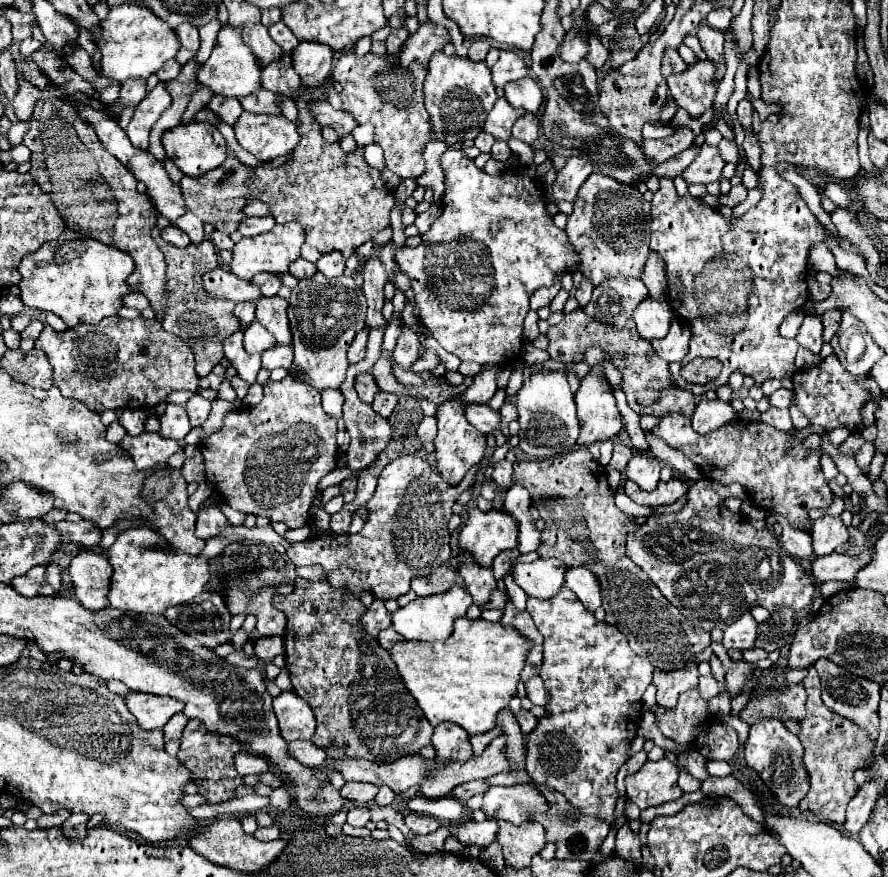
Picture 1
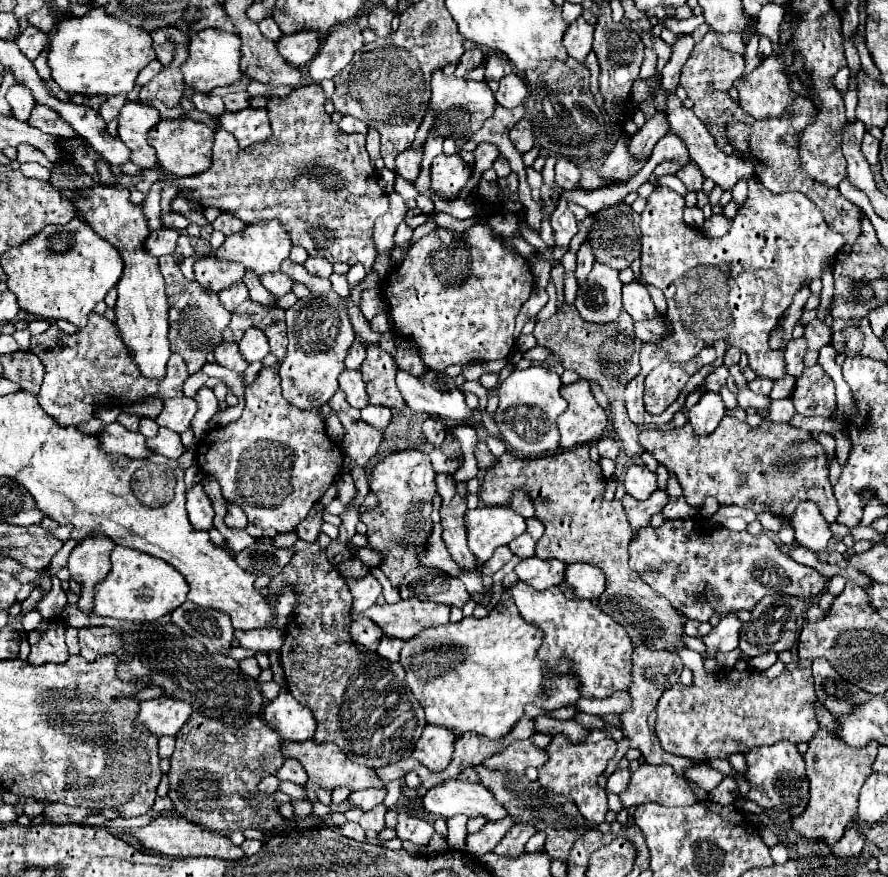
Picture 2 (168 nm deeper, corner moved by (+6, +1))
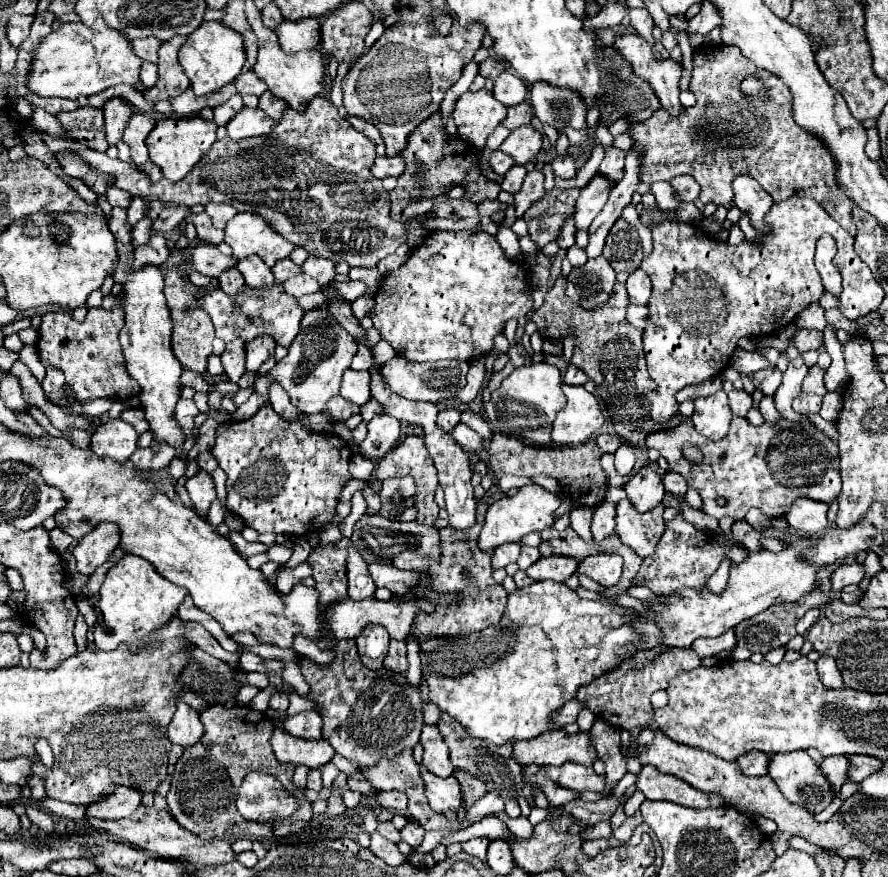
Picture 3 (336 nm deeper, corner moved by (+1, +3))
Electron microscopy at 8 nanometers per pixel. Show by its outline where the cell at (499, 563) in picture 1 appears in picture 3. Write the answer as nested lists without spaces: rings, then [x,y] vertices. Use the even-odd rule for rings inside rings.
[[[520,543],[498,545],[492,555],[492,569],[500,569],[500,567],[506,567],[508,563],[516,563],[518,555],[520,555]]]

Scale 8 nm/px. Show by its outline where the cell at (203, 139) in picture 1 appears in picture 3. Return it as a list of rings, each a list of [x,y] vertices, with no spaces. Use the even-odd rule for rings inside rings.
[[[198,115],[160,119],[152,129],[150,137],[146,139],[150,159],[162,169],[168,181],[180,181],[182,177],[186,177],[186,173],[192,171],[192,167],[202,159],[202,155],[208,153],[208,149],[216,141],[216,127],[218,125],[214,121],[204,121]]]

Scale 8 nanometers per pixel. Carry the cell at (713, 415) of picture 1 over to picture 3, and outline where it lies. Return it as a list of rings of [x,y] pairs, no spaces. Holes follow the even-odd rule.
[[[718,391],[708,397],[696,399],[696,409],[692,415],[692,421],[696,425],[696,431],[708,439],[722,439],[728,431],[732,419],[732,411],[728,407],[726,391]]]

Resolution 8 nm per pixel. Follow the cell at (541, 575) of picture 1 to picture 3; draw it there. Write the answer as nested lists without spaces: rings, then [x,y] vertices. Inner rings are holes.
[[[540,557],[534,565],[526,569],[526,573],[534,579],[552,579],[552,581],[566,581],[578,567],[578,561],[574,557]]]

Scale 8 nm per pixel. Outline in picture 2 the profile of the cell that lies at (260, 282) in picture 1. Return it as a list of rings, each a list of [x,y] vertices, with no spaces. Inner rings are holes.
[[[265,273],[265,275],[261,275],[261,283],[265,283],[265,287],[275,295],[275,297],[283,297],[283,295],[287,295],[287,293],[291,293],[291,289],[293,289],[293,285],[295,285],[295,281],[289,277],[289,275],[285,275],[285,273]]]

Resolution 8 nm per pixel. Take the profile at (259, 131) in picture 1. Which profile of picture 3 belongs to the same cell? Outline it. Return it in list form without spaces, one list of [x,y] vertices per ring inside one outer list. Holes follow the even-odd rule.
[[[244,107],[240,113],[236,113],[228,123],[228,137],[230,139],[246,139],[246,137],[264,137],[274,129],[276,121],[268,117],[262,109],[248,109]]]

